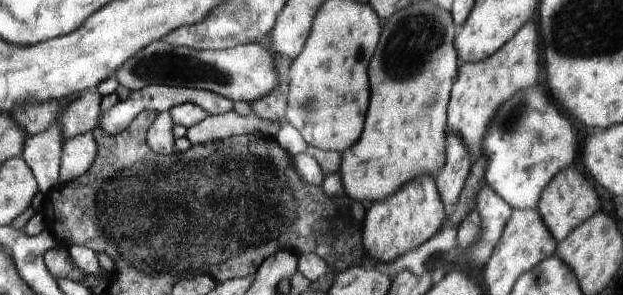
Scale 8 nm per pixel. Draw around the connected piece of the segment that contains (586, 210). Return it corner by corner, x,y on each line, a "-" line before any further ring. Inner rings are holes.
574,164
565,170
559,171
543,189
538,211
547,230
552,234
556,242
561,242
567,238
571,231
591,218
601,208
599,196
587,181
587,178
579,171
575,170

